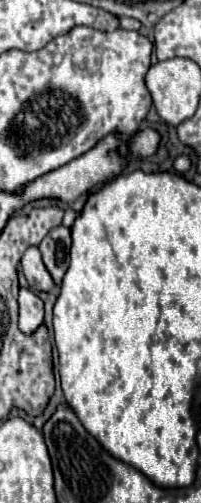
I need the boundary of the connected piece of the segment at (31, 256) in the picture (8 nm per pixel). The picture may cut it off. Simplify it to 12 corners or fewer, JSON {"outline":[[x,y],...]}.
{"outline":[[31,246],[21,258],[21,270],[39,292],[51,292],[55,282],[41,252]]}

